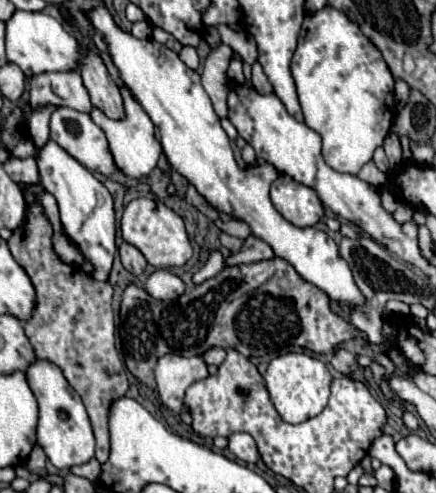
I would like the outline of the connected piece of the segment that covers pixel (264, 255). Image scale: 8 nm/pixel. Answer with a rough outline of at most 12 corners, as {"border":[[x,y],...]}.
{"border":[[246,239],[240,251],[226,265],[256,263],[274,257],[266,241]]}

